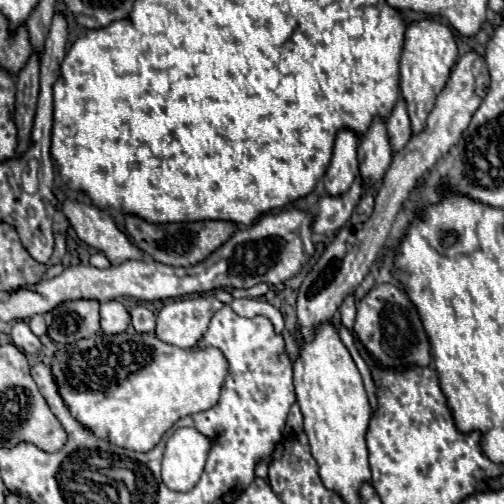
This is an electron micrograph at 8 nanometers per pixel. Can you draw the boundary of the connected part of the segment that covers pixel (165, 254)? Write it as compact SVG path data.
M126 214L126 232L134 244L150 258L170 266L194 266L208 258L218 246L222 246L236 230L236 224L222 220L204 220L204 222L180 222L180 224L152 224L140 220L140 216Z

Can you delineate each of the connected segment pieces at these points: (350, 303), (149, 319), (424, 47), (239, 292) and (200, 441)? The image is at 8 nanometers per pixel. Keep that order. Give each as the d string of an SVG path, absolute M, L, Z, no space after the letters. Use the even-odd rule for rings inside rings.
M350 294L350 296L344 298L344 302L340 306L340 316L342 316L340 318L342 324L348 326L348 328L352 328L354 318L356 318L356 300L354 300L354 294Z
M134 306L130 310L130 316L132 316L132 326L136 328L136 332L154 332L156 328L156 316L152 310L148 310L146 306Z
M420 20L412 22L406 28L406 44L400 60L400 90L408 106L408 116L412 122L412 132L420 132L424 128L424 120L428 112L432 112L432 104L436 96L442 92L444 84L448 82L448 72L454 66L458 56L458 48L454 42L452 28L444 22L436 20Z
M265 283L257 284L249 289L230 289L229 292L235 299L238 298L260 298L267 291L267 285Z
M178 428L166 442L162 460L162 482L170 490L180 492L194 488L204 470L208 450L208 438L196 432L196 428Z

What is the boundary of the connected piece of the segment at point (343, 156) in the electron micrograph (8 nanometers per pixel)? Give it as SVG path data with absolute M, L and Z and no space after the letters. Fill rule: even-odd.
M350 130L338 132L336 142L334 142L332 162L322 178L326 194L342 196L344 192L348 192L348 188L356 180L356 176L358 176L356 146L358 146L358 138L354 132L350 132Z

